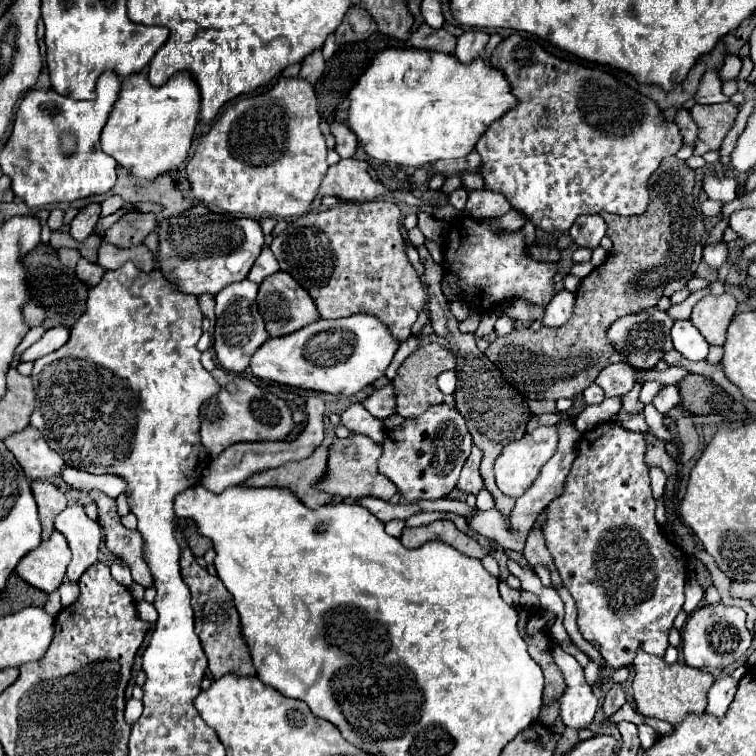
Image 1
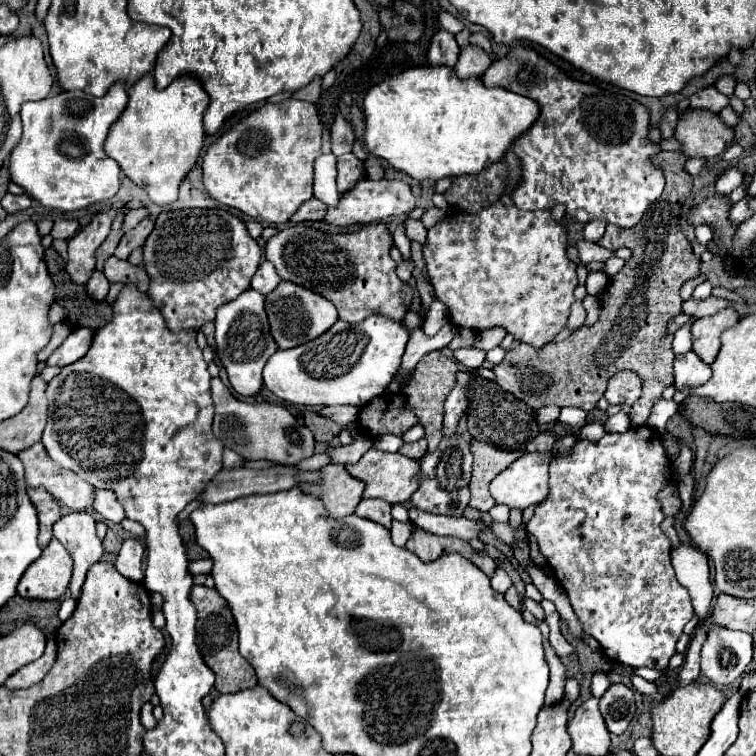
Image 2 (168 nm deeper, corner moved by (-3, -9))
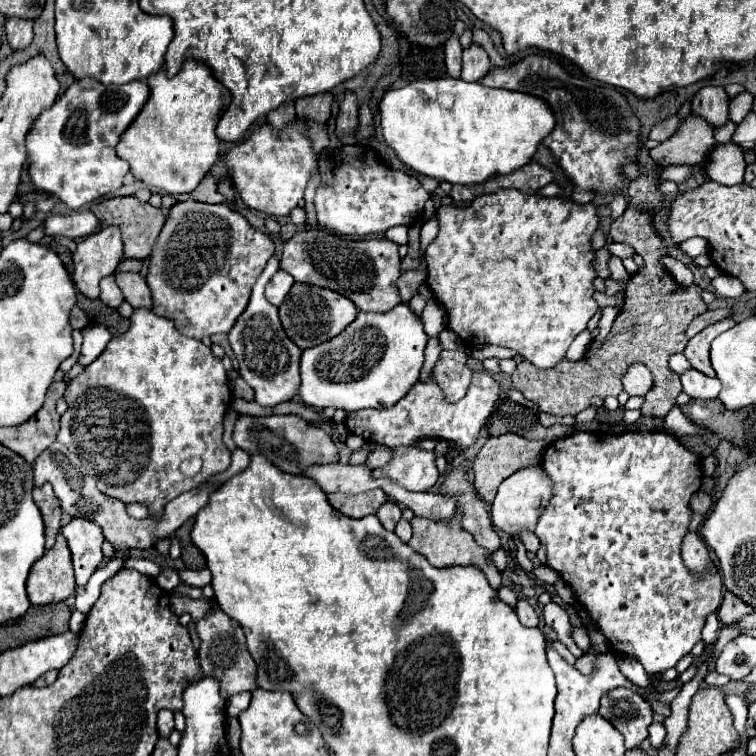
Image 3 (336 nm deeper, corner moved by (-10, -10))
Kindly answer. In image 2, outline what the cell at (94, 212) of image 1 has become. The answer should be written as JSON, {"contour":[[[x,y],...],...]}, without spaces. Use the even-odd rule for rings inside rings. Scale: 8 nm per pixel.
{"contour":[[[97,213],[89,225],[79,229],[73,239],[69,239],[67,273],[75,283],[87,283],[91,271],[95,269],[95,249],[105,241],[109,231],[111,217],[107,213]]]}

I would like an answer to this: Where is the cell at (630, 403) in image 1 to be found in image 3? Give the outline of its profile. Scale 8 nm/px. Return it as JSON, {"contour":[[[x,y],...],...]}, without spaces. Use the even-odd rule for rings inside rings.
{"contour":[[[650,174],[636,178],[630,188],[630,204],[626,212],[612,222],[610,238],[614,242],[626,242],[632,244],[634,250],[644,256],[646,266],[640,268],[630,280],[628,288],[624,292],[624,304],[612,324],[610,334],[606,340],[598,342],[594,340],[580,362],[568,362],[562,360],[554,370],[542,370],[532,366],[528,360],[522,360],[512,374],[512,384],[518,388],[524,398],[536,402],[540,412],[548,414],[578,414],[584,408],[590,406],[590,398],[606,398],[606,396],[618,396],[622,392],[622,376],[628,370],[630,364],[642,362],[650,368],[654,374],[654,388],[645,395],[645,401],[641,407],[643,416],[666,416],[672,406],[676,406],[676,396],[682,392],[678,388],[676,376],[668,368],[668,358],[676,352],[682,352],[688,344],[686,328],[692,322],[694,316],[708,310],[704,300],[700,298],[702,288],[680,286],[658,262],[660,256],[668,254],[662,246],[662,240],[658,238],[656,230],[650,224],[646,210],[636,210],[634,206],[658,206],[660,202],[660,190],[658,190],[660,174]]]}

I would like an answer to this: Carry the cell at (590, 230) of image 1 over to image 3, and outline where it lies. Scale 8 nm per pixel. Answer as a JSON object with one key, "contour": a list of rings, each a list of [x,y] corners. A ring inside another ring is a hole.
{"contour":[[[620,192],[620,194],[614,194],[614,196],[612,196],[612,202],[610,202],[612,218],[618,218],[620,214],[624,214],[626,206],[628,206],[628,198],[626,198],[626,194],[624,194],[624,192]]]}

